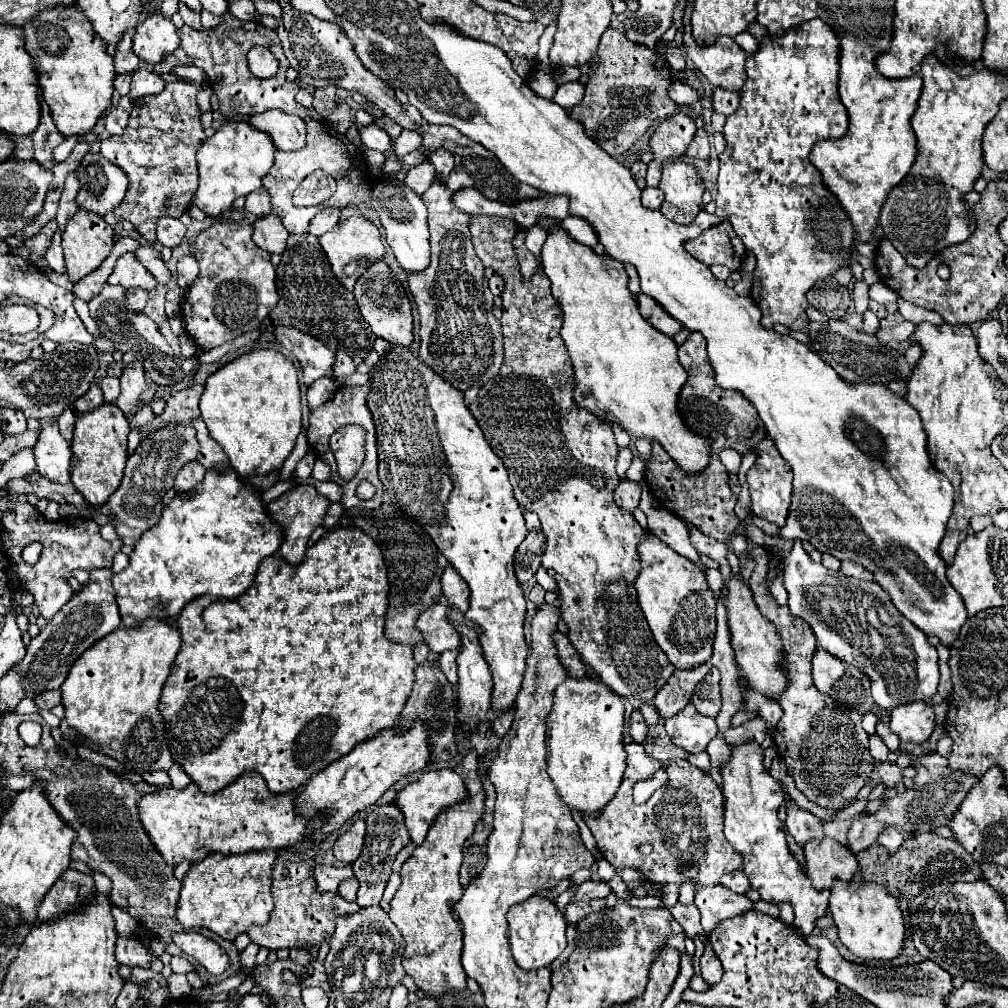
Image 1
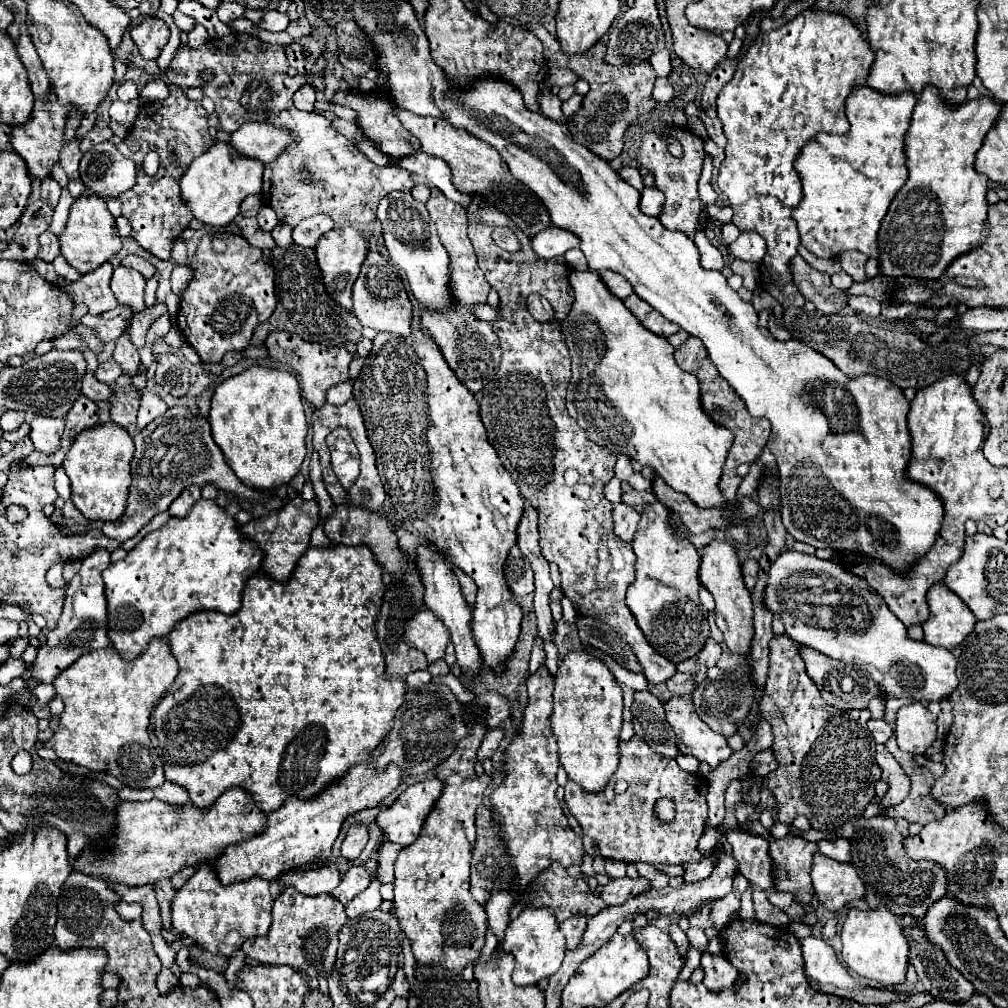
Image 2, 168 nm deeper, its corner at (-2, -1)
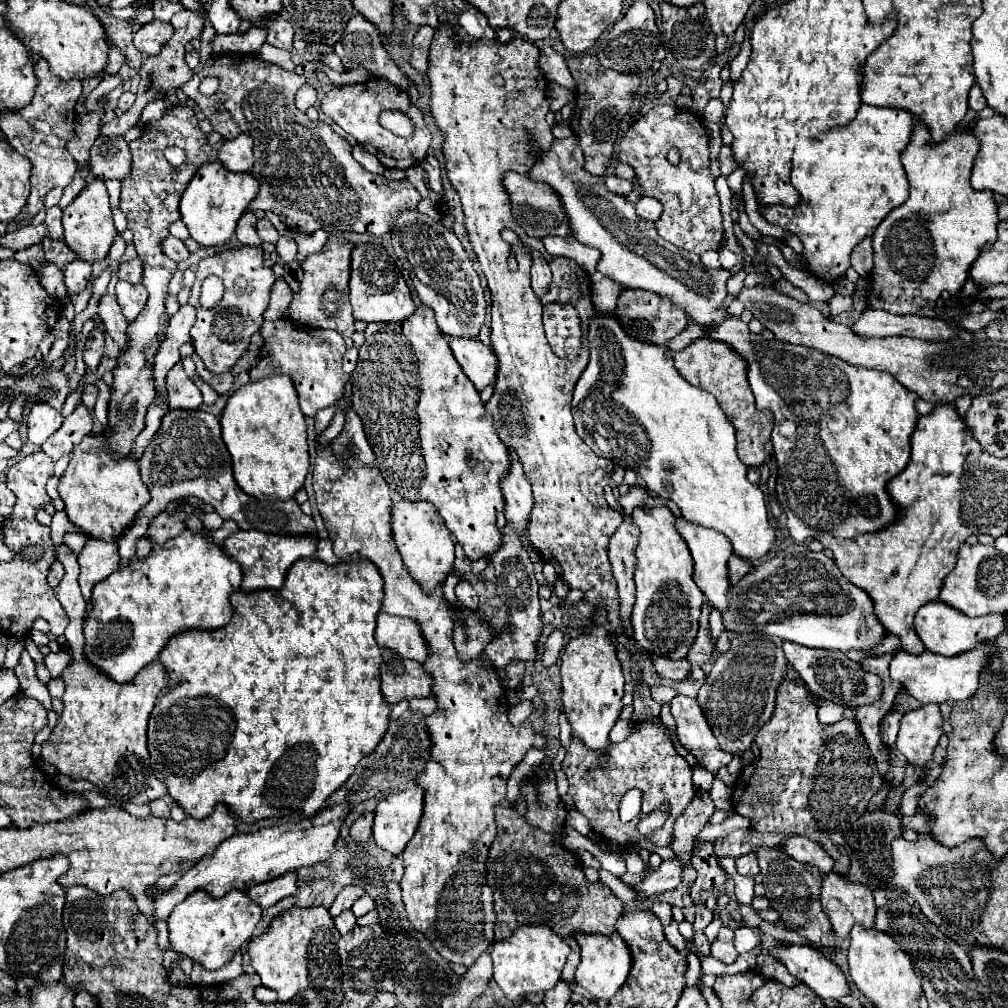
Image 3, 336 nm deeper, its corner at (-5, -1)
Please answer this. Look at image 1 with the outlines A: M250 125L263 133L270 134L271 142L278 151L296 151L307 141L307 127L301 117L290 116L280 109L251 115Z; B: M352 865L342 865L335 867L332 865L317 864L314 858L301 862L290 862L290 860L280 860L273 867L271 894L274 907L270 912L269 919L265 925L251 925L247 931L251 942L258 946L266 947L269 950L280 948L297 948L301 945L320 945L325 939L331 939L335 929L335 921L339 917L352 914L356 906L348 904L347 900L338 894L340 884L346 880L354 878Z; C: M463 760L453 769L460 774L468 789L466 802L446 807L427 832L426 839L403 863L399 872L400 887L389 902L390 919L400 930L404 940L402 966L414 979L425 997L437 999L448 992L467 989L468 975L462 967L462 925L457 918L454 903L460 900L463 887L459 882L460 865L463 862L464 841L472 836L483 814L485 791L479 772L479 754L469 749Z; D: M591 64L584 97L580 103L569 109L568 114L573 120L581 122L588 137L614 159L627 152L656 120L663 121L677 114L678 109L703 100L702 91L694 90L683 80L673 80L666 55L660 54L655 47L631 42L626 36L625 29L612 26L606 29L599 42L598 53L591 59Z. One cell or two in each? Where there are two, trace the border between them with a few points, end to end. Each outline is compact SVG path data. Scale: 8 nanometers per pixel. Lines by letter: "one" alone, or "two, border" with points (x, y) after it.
A: one
B: two, border (316, 863), (312, 870), (314, 884), (323, 892), (336, 893)
C: one
D: two, border (673, 80), (669, 84), (667, 95), (678, 108)

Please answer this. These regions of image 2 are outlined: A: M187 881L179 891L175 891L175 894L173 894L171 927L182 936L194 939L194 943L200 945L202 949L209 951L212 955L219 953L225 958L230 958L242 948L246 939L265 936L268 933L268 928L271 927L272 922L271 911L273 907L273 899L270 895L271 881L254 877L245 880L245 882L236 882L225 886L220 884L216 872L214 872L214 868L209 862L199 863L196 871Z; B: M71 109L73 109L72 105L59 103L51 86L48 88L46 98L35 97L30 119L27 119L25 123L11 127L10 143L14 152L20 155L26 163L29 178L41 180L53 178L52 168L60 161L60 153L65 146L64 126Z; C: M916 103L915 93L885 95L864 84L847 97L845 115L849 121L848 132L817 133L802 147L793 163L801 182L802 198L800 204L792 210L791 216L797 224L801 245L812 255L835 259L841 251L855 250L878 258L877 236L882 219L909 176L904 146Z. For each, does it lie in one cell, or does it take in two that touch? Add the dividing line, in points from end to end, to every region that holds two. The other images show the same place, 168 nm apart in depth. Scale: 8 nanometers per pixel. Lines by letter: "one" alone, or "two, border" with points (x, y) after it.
A: one
B: one
C: one

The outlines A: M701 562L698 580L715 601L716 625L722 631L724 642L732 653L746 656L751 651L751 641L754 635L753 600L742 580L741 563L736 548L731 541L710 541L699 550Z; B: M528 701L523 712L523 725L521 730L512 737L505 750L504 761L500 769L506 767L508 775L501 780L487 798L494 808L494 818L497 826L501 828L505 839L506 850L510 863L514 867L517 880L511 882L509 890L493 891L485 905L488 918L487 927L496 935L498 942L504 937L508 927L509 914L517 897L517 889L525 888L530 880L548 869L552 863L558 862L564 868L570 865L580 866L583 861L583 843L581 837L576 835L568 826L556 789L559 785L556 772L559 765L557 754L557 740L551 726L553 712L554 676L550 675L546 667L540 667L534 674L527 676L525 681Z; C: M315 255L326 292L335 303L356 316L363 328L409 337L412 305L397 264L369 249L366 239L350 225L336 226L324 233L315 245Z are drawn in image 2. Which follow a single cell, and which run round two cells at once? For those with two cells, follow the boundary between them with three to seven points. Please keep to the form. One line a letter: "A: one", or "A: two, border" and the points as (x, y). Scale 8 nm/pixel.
A: one
B: one
C: two, border (368, 248), (351, 287), (353, 313)

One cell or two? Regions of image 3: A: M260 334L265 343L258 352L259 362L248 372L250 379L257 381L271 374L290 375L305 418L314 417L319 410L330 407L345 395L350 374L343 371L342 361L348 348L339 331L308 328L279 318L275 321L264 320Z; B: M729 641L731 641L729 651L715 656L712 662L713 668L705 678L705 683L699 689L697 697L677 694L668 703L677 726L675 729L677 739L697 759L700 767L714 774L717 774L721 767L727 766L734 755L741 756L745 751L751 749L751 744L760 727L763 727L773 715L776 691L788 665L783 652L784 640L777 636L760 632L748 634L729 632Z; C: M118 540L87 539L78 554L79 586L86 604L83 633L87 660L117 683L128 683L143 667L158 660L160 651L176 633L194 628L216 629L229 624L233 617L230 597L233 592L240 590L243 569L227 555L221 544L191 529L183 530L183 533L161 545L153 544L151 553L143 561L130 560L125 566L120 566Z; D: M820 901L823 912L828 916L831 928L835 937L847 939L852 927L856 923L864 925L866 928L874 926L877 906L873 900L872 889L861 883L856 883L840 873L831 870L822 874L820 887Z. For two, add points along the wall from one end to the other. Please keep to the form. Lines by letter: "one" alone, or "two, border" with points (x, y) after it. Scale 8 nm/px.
A: one
B: two, border (696, 698), (696, 703), (702, 711), (704, 719), (716, 741), (724, 750), (733, 755)
C: two, border (119, 566), (92, 589), (92, 608), (85, 618)
D: one

